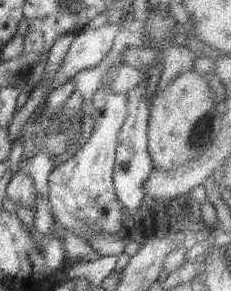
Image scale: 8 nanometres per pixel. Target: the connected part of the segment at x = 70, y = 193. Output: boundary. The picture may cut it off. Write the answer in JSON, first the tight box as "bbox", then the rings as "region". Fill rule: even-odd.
{"bbox":[48,89,128,239],"region":[[[99,89],[93,95],[91,117],[95,122],[91,137],[74,156],[57,164],[48,177],[48,200],[56,221],[83,239],[98,233],[126,234],[123,220],[125,207],[119,201],[112,178],[119,131],[128,114],[128,96]]]}

